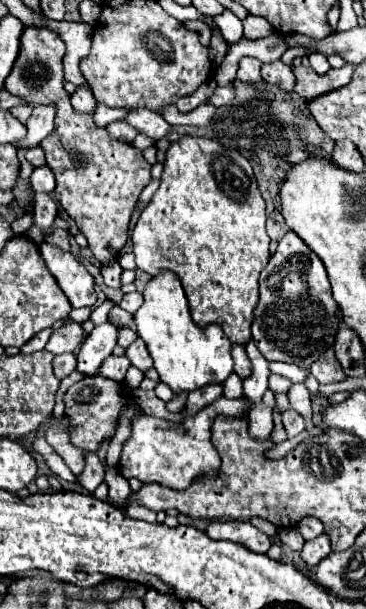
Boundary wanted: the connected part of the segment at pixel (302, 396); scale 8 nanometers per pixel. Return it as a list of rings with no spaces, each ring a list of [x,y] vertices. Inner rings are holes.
[[[293,384],[289,390],[288,399],[290,407],[298,411],[306,422],[306,429],[314,427],[312,423],[312,397],[303,384]]]

